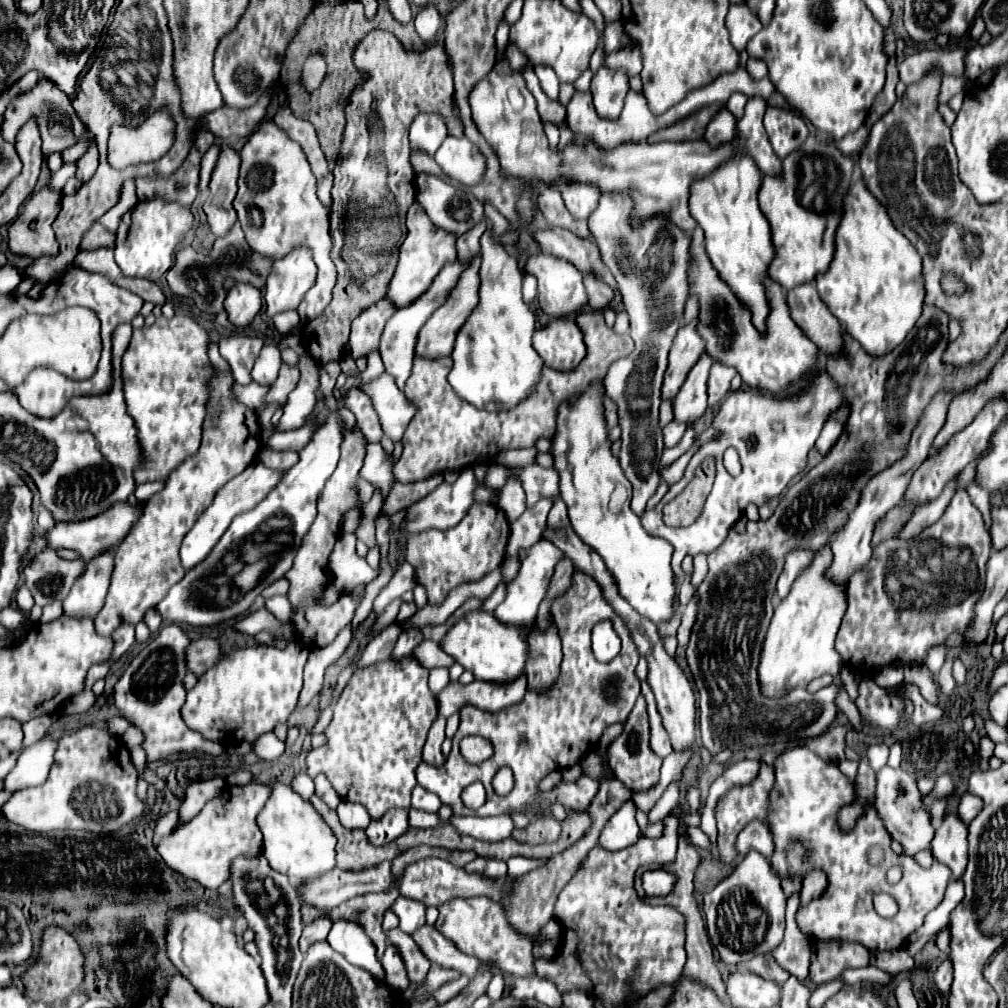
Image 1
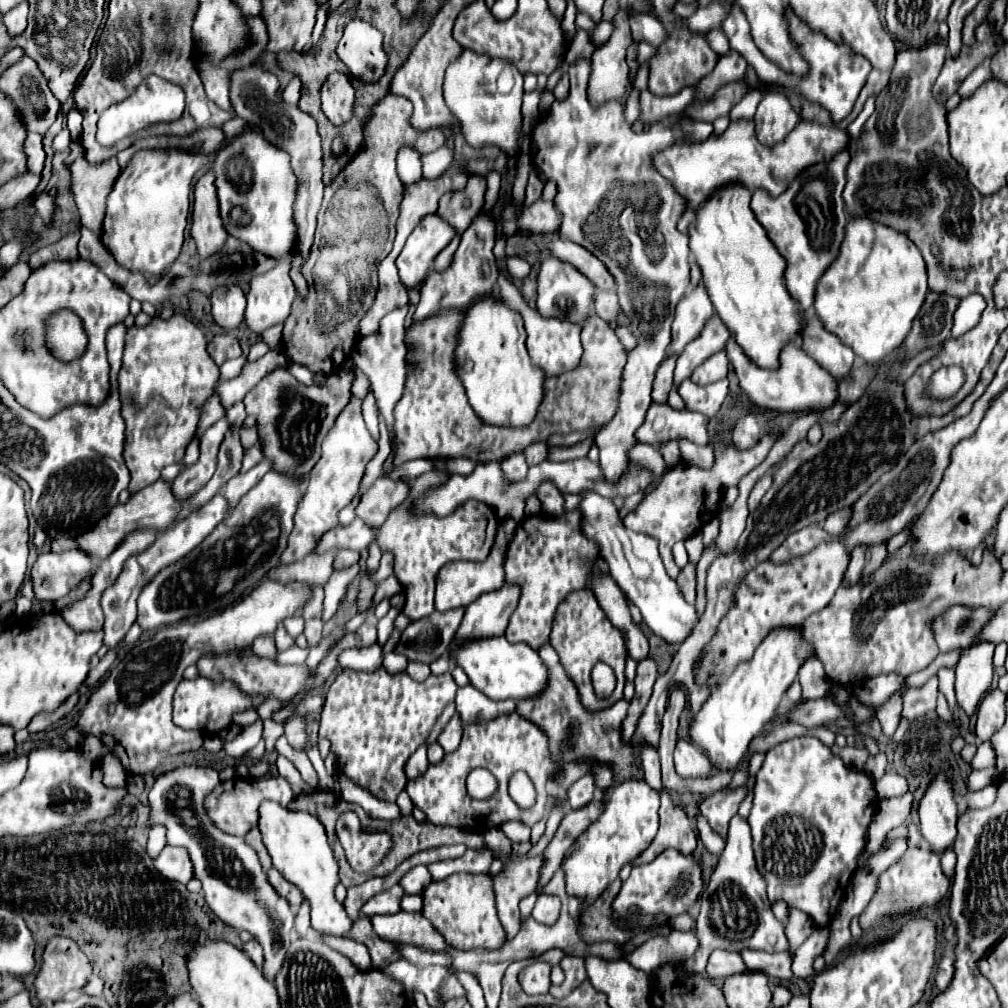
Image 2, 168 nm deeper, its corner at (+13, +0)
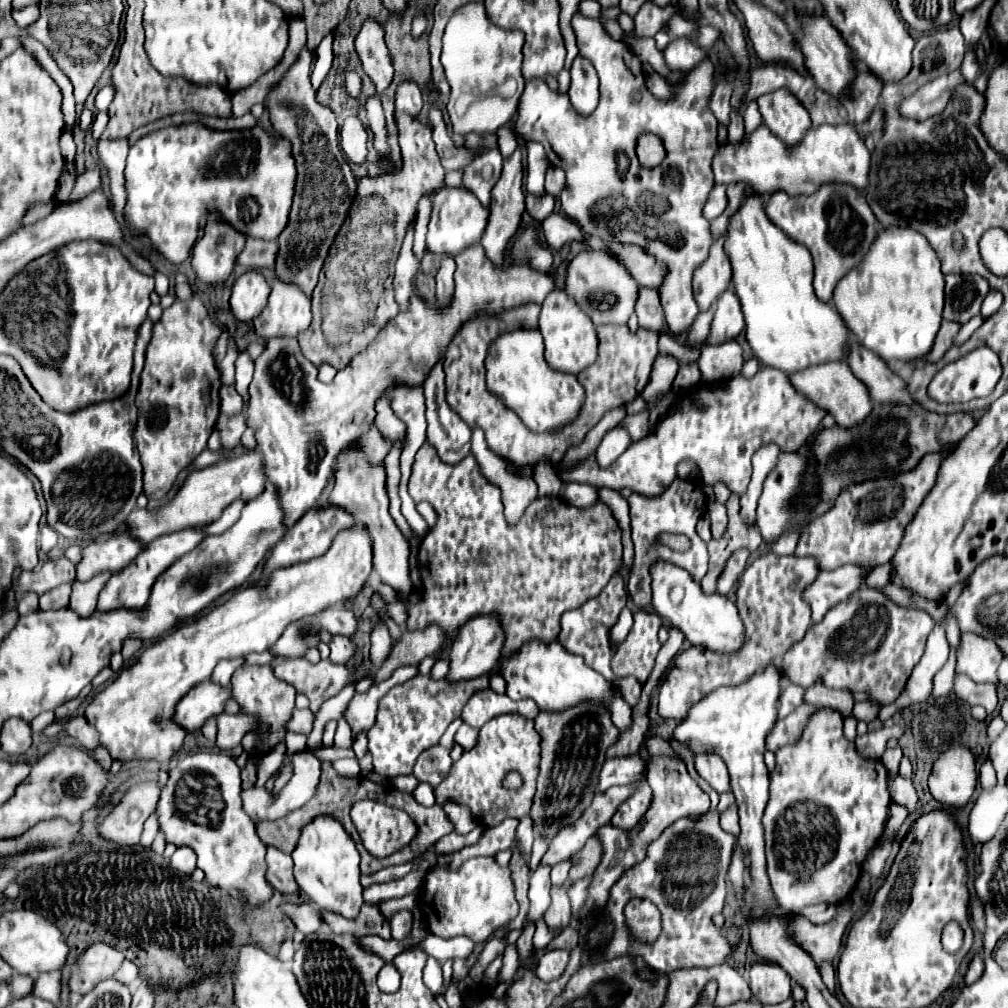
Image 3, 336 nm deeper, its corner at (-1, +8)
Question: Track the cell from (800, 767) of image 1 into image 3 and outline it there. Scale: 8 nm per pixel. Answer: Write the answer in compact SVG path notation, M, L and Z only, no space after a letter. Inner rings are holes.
M819 708L805 724L801 738L795 744L787 744L783 748L779 748L775 752L775 768L769 772L769 802L763 814L763 828L765 828L765 852L767 852L767 876L771 882L771 890L773 896L777 900L777 904L791 914L799 914L801 908L809 906L809 904L817 904L817 902L825 902L825 904L839 904L843 898L849 896L849 892L853 890L853 886L859 880L859 872L861 872L861 862L865 860L865 856L869 854L869 850L875 846L875 840L879 840L881 832L883 832L883 820L887 818L887 808L891 804L891 796L887 792L887 770L883 766L881 760L871 760L871 758L863 758L855 744L849 742L843 736L843 716L837 710L831 708Z

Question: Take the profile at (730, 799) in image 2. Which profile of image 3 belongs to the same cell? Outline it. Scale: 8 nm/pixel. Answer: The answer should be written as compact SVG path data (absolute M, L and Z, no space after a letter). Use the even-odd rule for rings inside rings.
M729 806L723 814L721 814L721 828L729 834L739 836L739 816L737 816L737 806Z

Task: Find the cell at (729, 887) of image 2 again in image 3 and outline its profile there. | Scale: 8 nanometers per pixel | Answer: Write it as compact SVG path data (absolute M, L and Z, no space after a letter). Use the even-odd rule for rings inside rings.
M767 666L767 670L763 670L759 676L753 676L745 684L717 688L701 702L691 706L687 718L673 730L673 738L679 744L685 744L693 754L713 752L725 760L731 774L731 790L735 794L741 818L739 846L747 848L751 858L751 886L745 892L741 910L745 912L745 916L751 914L759 916L765 912L773 912L783 920L783 924L787 924L793 916L787 916L787 912L783 912L777 906L773 892L769 888L769 878L765 870L767 866L765 866L763 826L761 826L761 816L769 798L769 776L767 776L769 772L763 764L765 736L777 720L779 694L781 694L781 672L777 666Z

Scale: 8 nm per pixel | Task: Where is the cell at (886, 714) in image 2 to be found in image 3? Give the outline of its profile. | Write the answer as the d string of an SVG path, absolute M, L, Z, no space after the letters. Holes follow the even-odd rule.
M867 700L865 702L857 702L855 706L853 706L853 716L857 718L857 720L867 720L867 718L877 718L877 714L879 714L879 704L869 704Z

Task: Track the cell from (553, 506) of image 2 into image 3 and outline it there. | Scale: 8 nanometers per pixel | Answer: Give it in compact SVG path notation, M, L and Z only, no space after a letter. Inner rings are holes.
M571 482L565 486L565 500L577 508L589 508L599 502L599 488L593 484Z

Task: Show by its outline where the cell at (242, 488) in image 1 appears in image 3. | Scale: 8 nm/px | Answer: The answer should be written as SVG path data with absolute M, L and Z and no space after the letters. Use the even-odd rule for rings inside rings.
M195 528L183 530L183 532L173 532L167 536L159 536L159 540L153 540L151 544L147 544L147 548L121 572L113 574L105 588L99 594L97 600L97 610L115 610L115 608L137 608L141 610L147 604L149 592L153 582L157 580L157 576L167 570L175 560L179 560L183 554L187 554L189 550L193 550L201 540L203 540L203 532L197 532Z

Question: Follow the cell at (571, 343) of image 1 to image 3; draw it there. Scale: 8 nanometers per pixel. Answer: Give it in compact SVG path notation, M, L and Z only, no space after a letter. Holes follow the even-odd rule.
M563 290L552 291L543 302L543 310L539 316L539 330L545 338L545 360L557 372L579 374L583 368L591 366L597 358L597 332L591 324L589 316L583 314L571 296L565 296Z

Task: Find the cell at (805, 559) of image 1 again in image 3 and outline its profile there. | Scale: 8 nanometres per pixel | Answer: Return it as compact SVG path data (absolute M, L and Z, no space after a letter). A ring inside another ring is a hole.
M945 452L927 454L915 470L899 474L893 480L877 478L843 488L843 492L833 500L833 506L803 528L795 556L811 556L823 570L835 570L845 564L873 570L875 566L887 564L899 548L905 526L911 522L919 504L935 484L943 456Z

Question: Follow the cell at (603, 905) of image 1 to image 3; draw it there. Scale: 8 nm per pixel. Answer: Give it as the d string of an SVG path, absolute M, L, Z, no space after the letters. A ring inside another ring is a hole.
M643 784L635 794L631 794L623 804L619 804L617 812L611 818L611 824L627 830L637 826L641 816L647 812L649 804L651 804L651 788Z

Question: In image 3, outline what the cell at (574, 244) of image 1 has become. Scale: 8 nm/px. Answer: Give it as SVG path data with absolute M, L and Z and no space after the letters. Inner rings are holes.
M615 244L611 246L611 250L627 266L627 270L631 272L631 276L637 280L639 286L659 288L659 284L663 284L669 268L663 262L653 260L653 256L643 252L643 248Z

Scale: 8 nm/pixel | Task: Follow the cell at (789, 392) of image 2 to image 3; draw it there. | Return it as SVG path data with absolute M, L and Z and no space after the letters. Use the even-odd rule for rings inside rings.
M829 362L829 364L811 366L803 372L791 374L789 378L799 392L815 400L815 404L821 406L823 410L827 410L841 428L853 428L853 424L863 424L863 420L867 420L867 416L873 410L867 386L861 380L857 380L857 376L851 372L847 362Z

